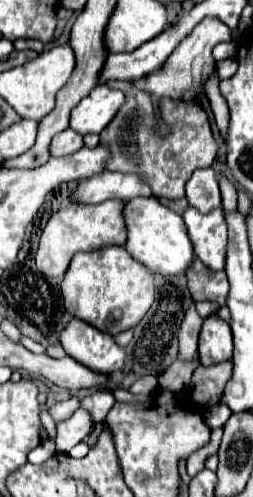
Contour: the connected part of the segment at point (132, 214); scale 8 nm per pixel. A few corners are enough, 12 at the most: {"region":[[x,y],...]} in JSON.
{"region":[[155,197],[125,205],[133,259],[159,275],[195,261],[187,227]]}

